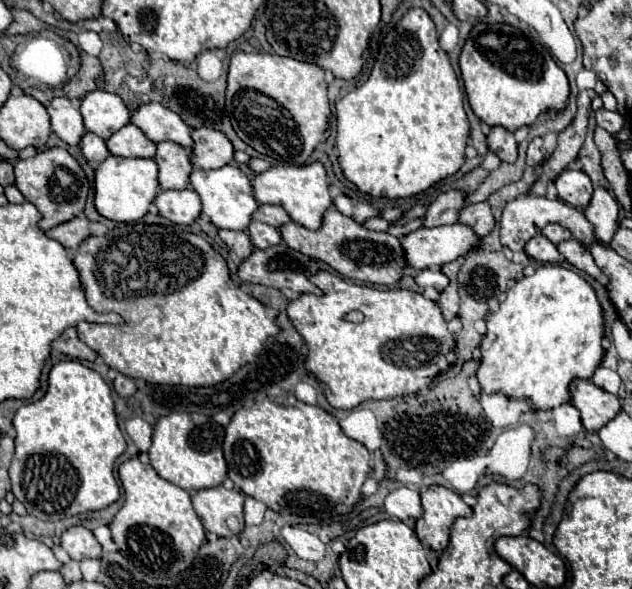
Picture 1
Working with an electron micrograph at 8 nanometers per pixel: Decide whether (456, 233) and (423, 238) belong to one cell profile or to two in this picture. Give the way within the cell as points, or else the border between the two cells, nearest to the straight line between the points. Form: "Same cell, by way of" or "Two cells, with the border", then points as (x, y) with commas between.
Same cell, by way of (439, 235)

